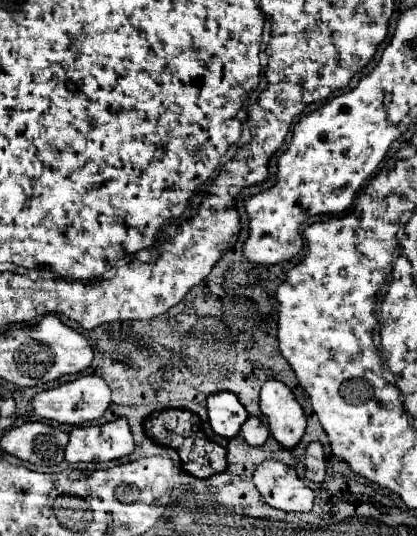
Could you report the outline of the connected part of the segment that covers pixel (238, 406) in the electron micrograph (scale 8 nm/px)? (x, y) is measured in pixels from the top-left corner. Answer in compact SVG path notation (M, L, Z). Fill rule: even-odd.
M232 392L212 394L206 402L206 408L212 430L224 438L238 436L242 424L250 418L238 396L234 396Z

